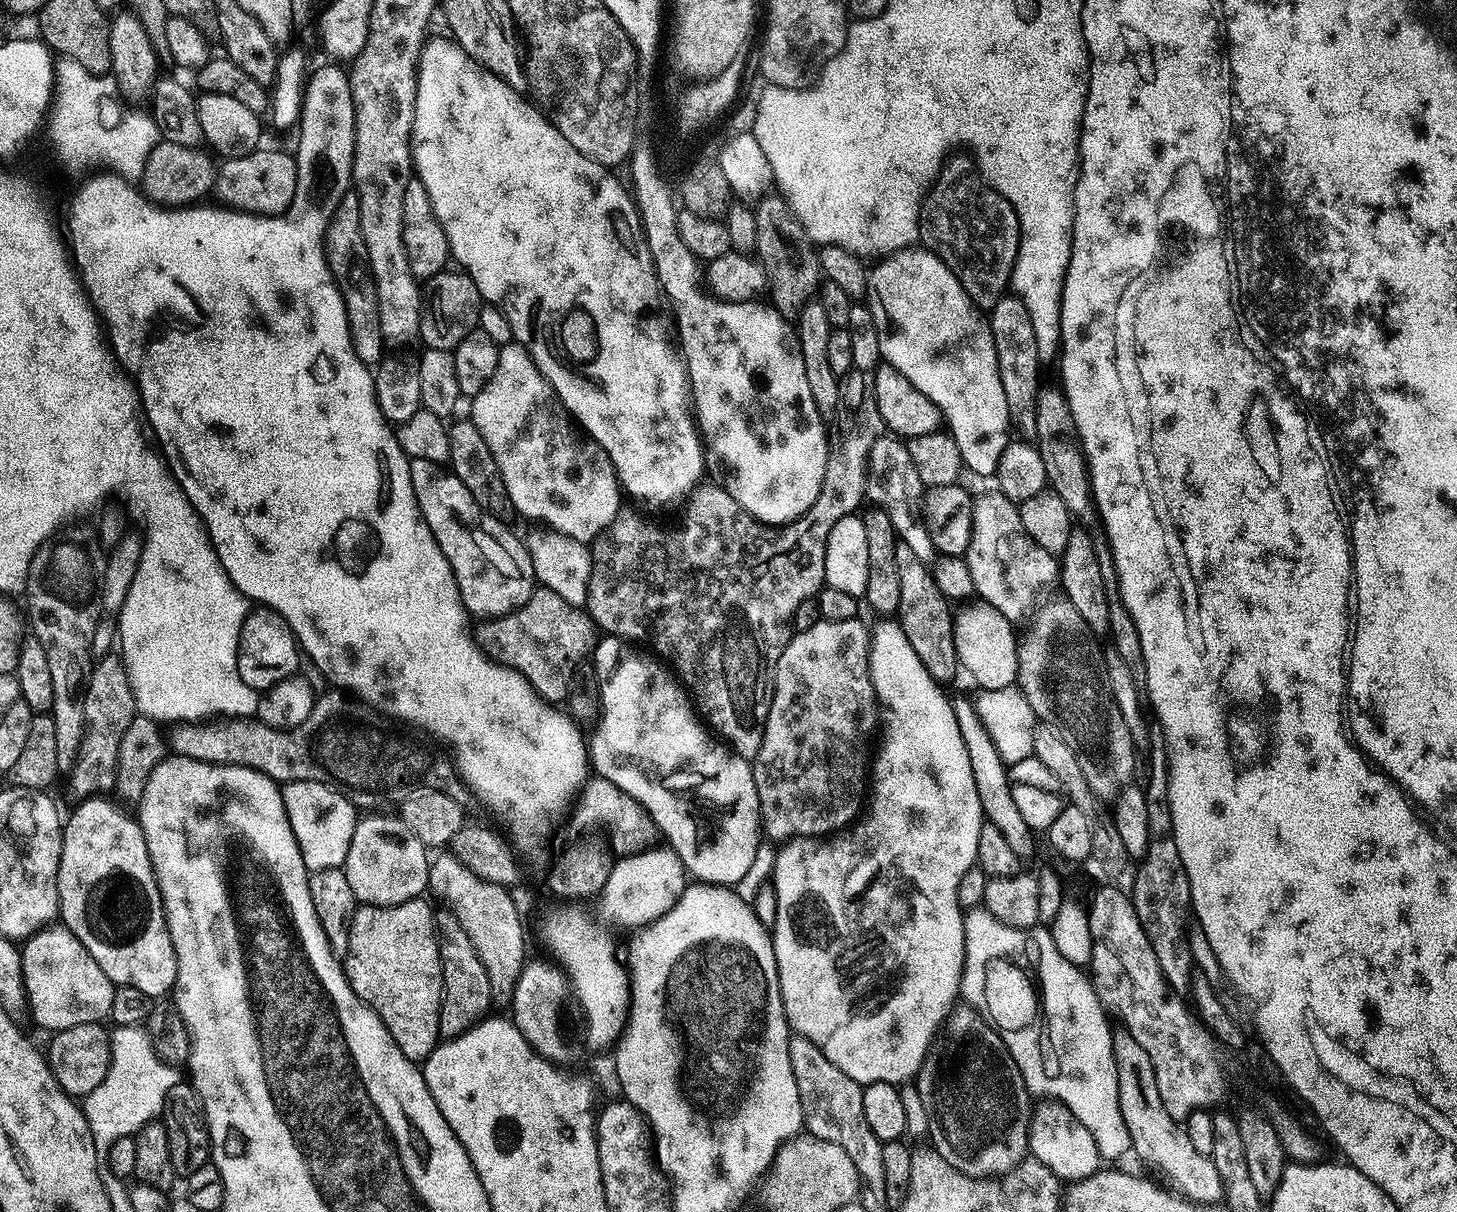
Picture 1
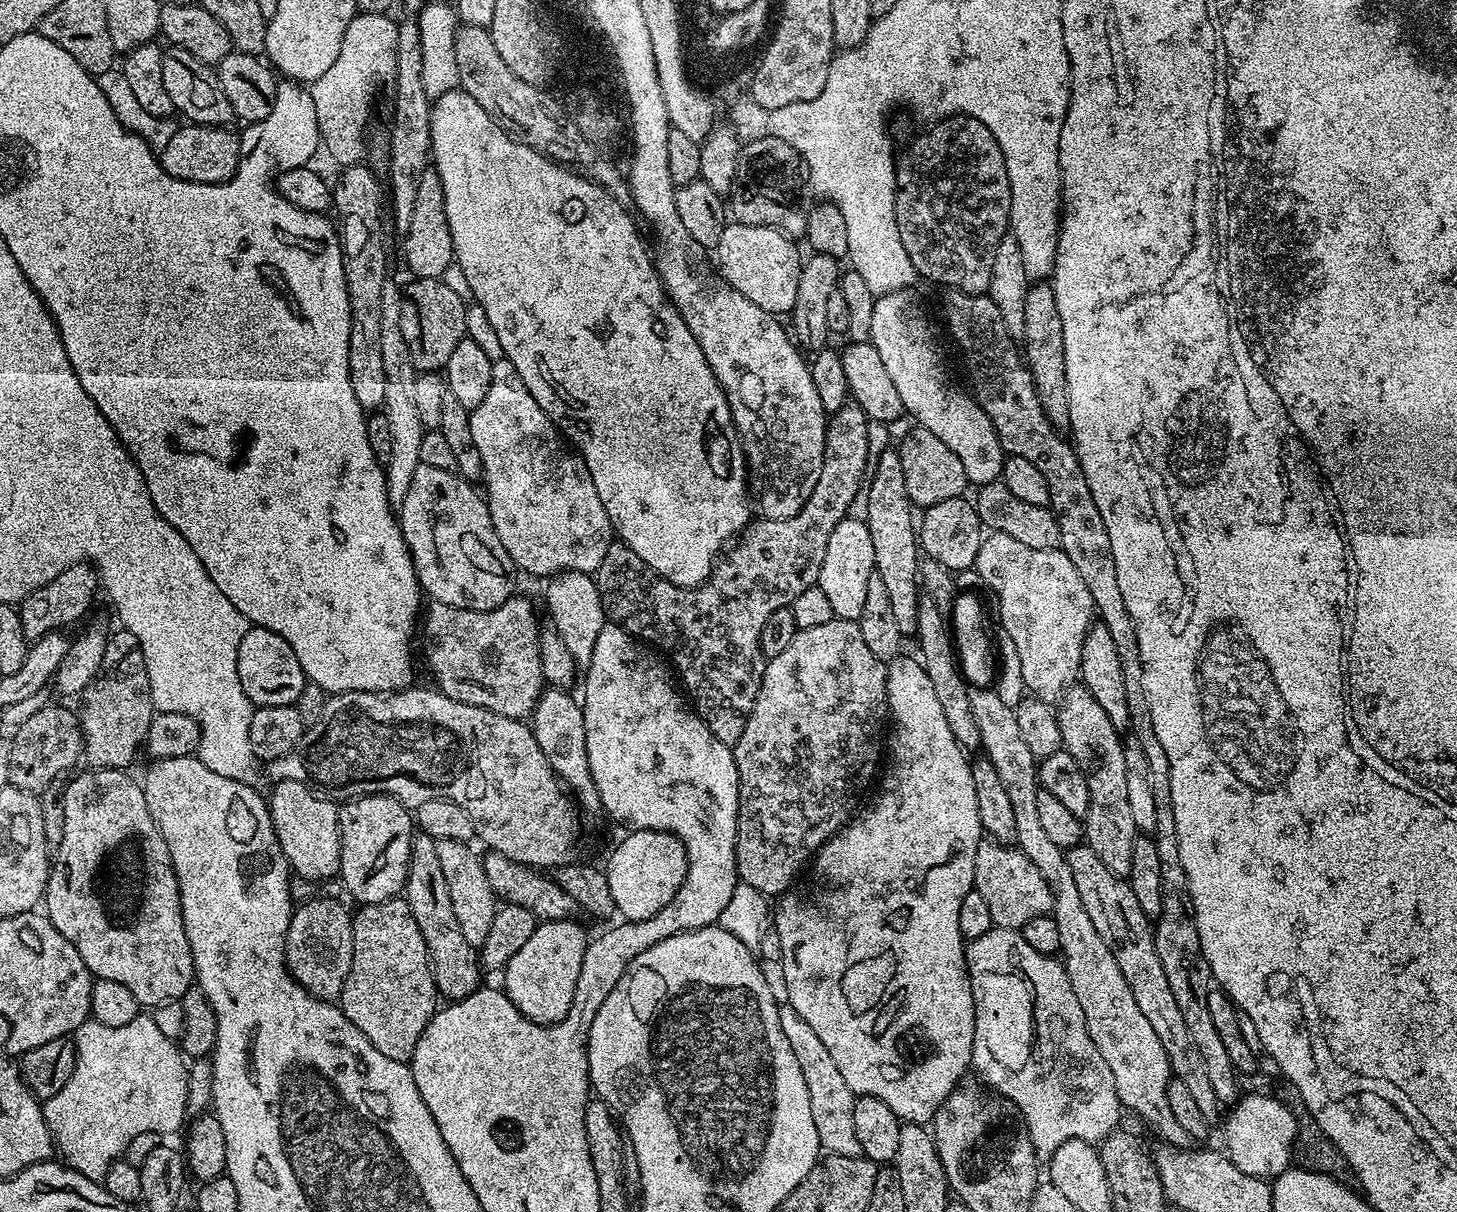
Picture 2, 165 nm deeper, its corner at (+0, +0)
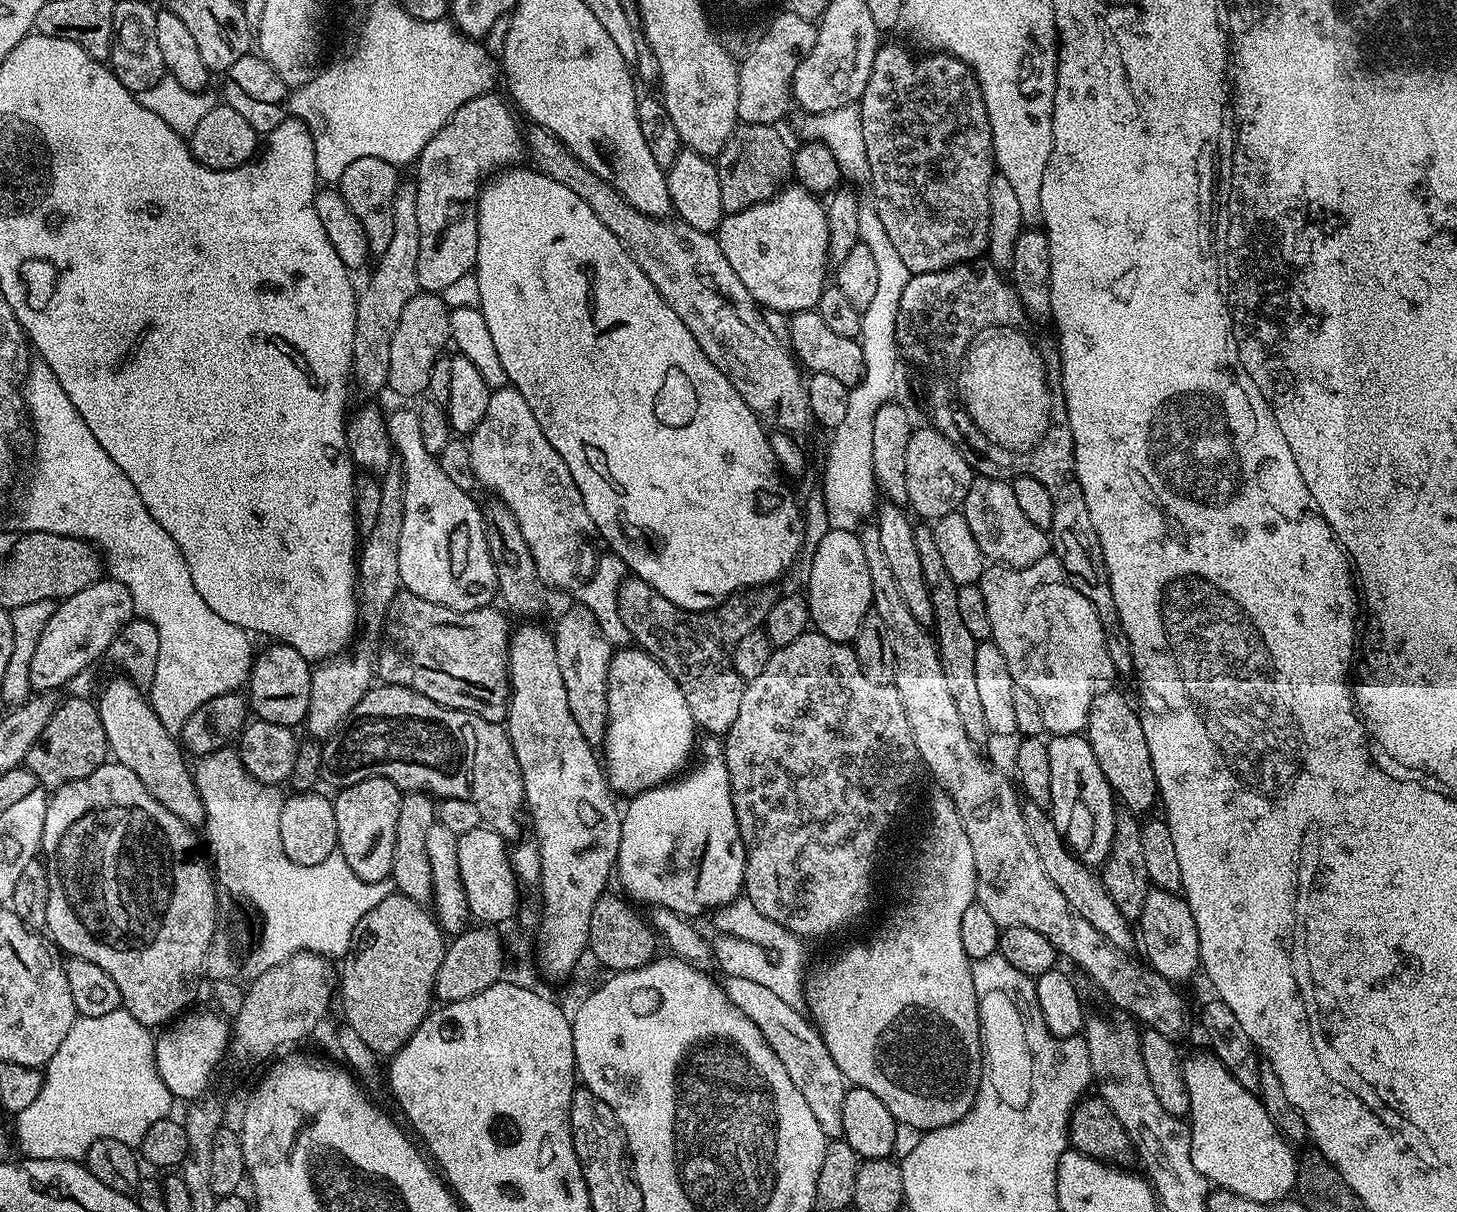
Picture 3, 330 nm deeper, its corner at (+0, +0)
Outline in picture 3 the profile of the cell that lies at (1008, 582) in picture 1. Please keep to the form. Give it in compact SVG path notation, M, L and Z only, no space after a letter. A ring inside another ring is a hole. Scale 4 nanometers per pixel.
M1054 554L1043 556L1038 562L1034 562L1025 568L1009 568L1007 566L985 567L984 572L980 575L979 586L982 590L982 598L986 598L986 611L990 614L991 640L998 646L998 650L1002 650L1002 658L1006 658L1006 666L1010 666L1010 678L1016 683L1016 686L1022 690L1027 690L1038 701L1038 707L1042 710L1045 729L1052 736L1075 736L1083 733L1088 727L1090 706L1096 696L1099 696L1101 692L1109 691L1113 687L1112 679L1116 676L1116 668L1112 665L1113 653L1106 650L1106 625L1094 610L1094 606L1090 606L1090 602L1086 602L1086 598L1082 598L1082 594L1069 580L1062 562Z

